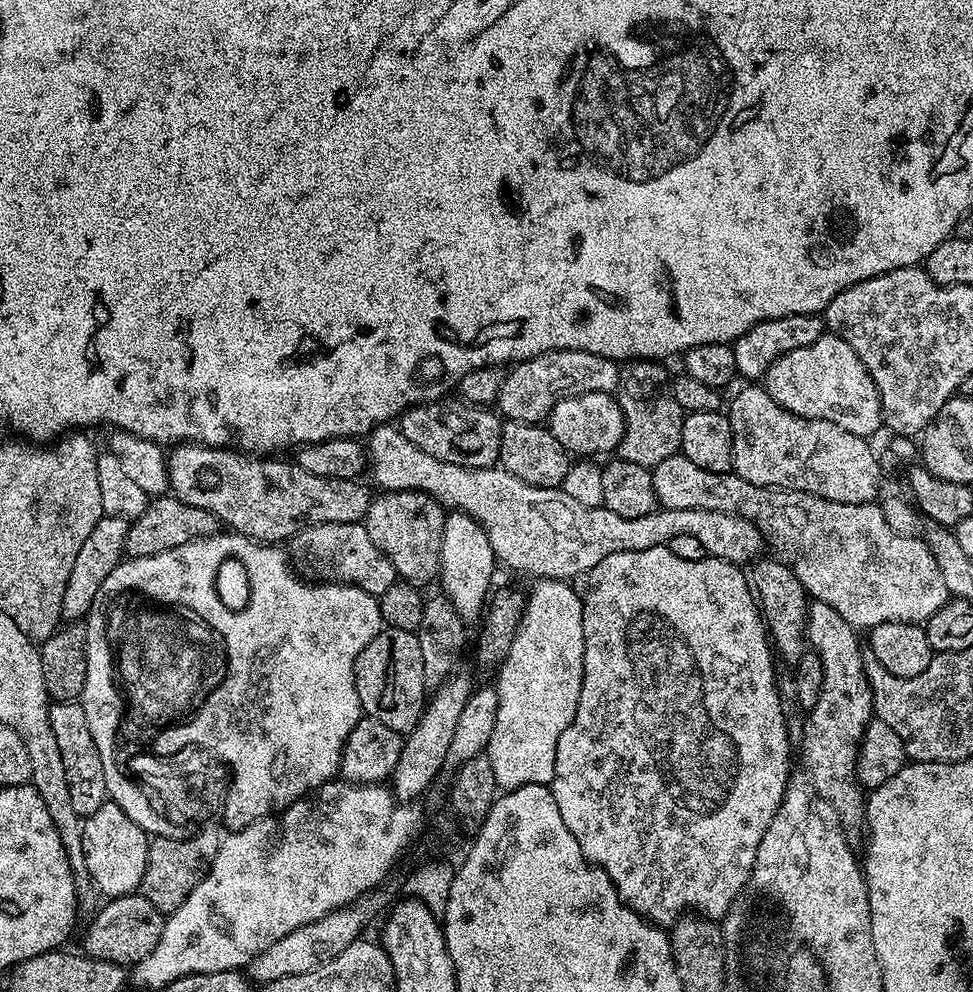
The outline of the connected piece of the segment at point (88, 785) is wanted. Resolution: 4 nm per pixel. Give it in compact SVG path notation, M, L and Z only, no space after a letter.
M58 700L49 707L50 730L54 730L54 742L62 754L62 767L66 770L66 786L70 786L70 802L79 816L94 814L98 806L108 800L106 788L106 760L102 749L94 746L90 738L90 726L86 726L84 707L74 700Z

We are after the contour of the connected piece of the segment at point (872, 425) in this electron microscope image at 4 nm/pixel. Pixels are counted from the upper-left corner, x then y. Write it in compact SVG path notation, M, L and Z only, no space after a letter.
M825 334L818 342L810 342L810 346L802 346L798 350L790 350L790 354L782 354L764 373L762 377L764 391L786 410L795 416L805 416L815 420L833 420L842 430L855 436L872 438L879 428L882 428L882 413L880 410L880 395L876 389L874 378L866 370L866 366L854 354L852 347L841 336Z

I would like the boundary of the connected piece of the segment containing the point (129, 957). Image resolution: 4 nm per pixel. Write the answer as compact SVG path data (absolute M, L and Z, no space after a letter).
M139 894L114 896L103 902L105 904L97 910L96 917L89 922L88 929L84 932L83 955L125 966L142 962L142 958L146 958L146 954L158 946L158 938L162 938L165 913L158 911Z

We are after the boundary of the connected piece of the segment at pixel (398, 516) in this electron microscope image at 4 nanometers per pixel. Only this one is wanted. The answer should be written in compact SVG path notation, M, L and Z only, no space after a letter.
M390 492L373 495L368 502L368 513L363 518L370 542L390 558L397 577L407 584L425 586L437 579L442 550L442 526L446 510L425 492Z

